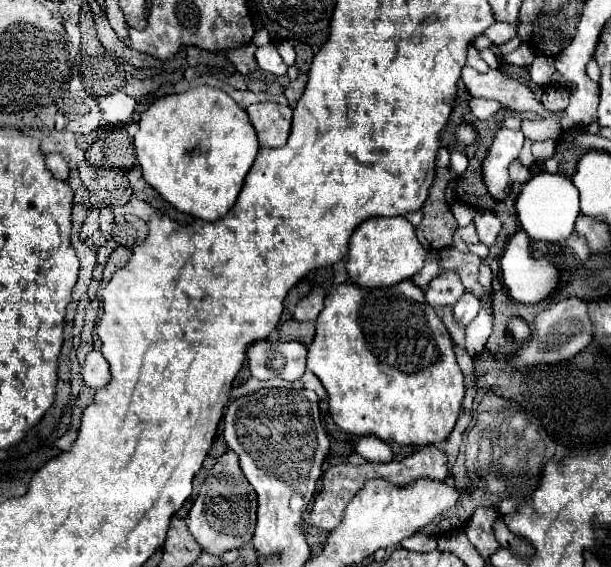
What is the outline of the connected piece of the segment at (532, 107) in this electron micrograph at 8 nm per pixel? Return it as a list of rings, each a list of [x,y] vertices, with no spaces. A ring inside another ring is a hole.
[[[463,67],[463,83],[471,97],[495,99],[511,113],[531,113],[531,115],[549,115],[549,111],[539,103],[533,91],[519,83],[517,79],[507,77],[499,69],[491,69],[489,73],[479,73],[473,67]]]

